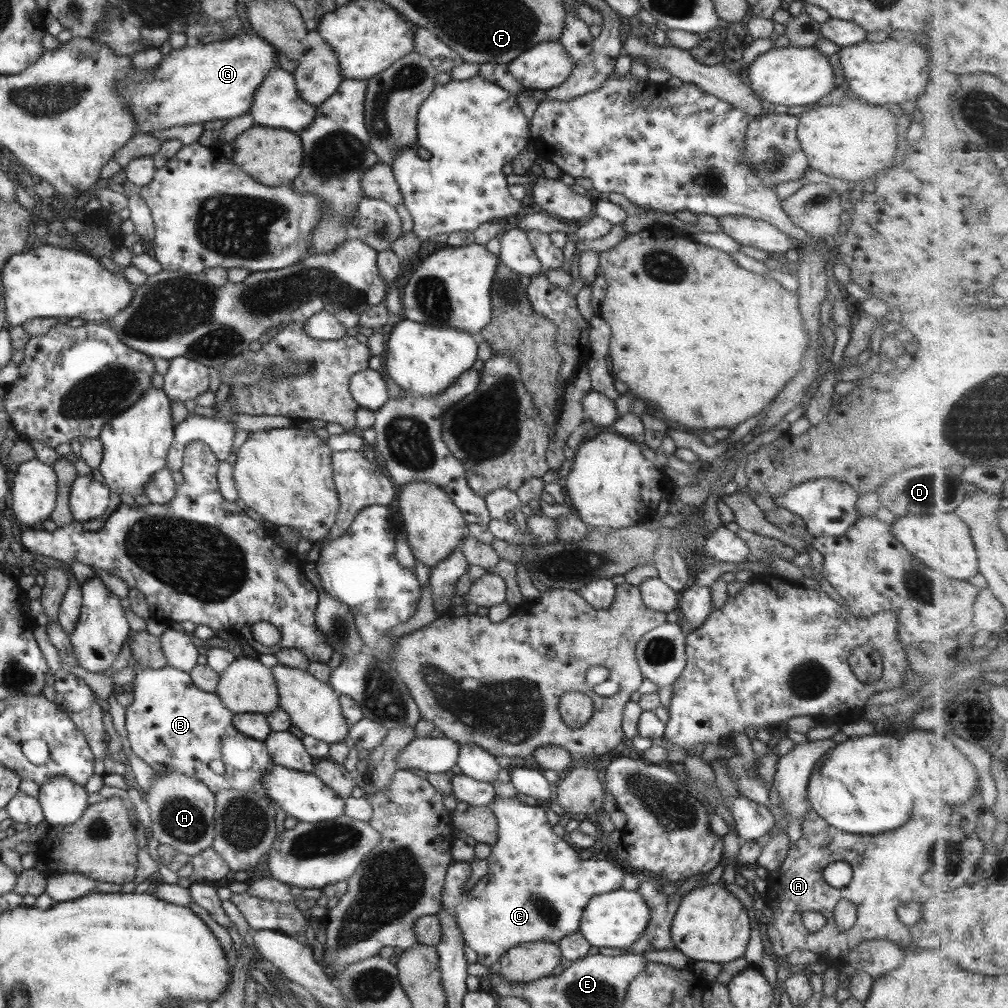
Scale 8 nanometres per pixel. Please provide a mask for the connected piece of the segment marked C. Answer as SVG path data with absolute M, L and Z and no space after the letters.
M496 795L495 798L493 798L493 804L491 804L490 808L491 811L493 811L493 815L495 815L495 821L497 821L497 841L495 841L495 843L490 846L491 850L489 857L485 860L485 862L487 862L487 873L479 878L476 884L473 884L471 888L464 891L463 889L460 889L460 886L461 884L467 884L467 880L470 875L469 863L455 862L449 864L445 873L443 890L441 891L441 909L447 910L449 914L453 914L453 916L455 916L455 920L457 920L457 926L459 926L459 930L461 930L463 943L471 950L475 951L476 962L481 964L481 966L493 968L497 963L497 960L499 960L501 954L513 946L537 941L557 943L564 936L573 934L578 930L581 913L583 912L587 902L589 902L589 899L595 895L621 889L623 872L619 870L619 866L613 866L613 864L611 864L611 862L607 862L607 860L583 860L580 858L578 856L578 849L574 848L564 837L559 837L553 833L552 827L549 826L547 819L545 818L545 810L543 810L539 804L530 806L517 800L516 797L508 798Z

